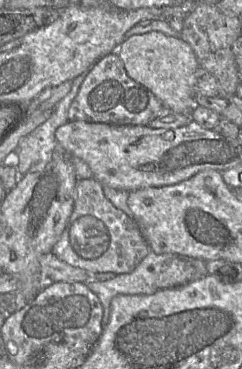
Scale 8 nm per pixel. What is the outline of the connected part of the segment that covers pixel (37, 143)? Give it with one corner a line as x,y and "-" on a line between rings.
89,67
81,75
73,79
70,91
59,101
52,115
20,140
16,148
19,156
18,173
16,175
17,183
34,164
48,162
51,159
52,152
57,148
56,130
69,121
69,107
92,67

